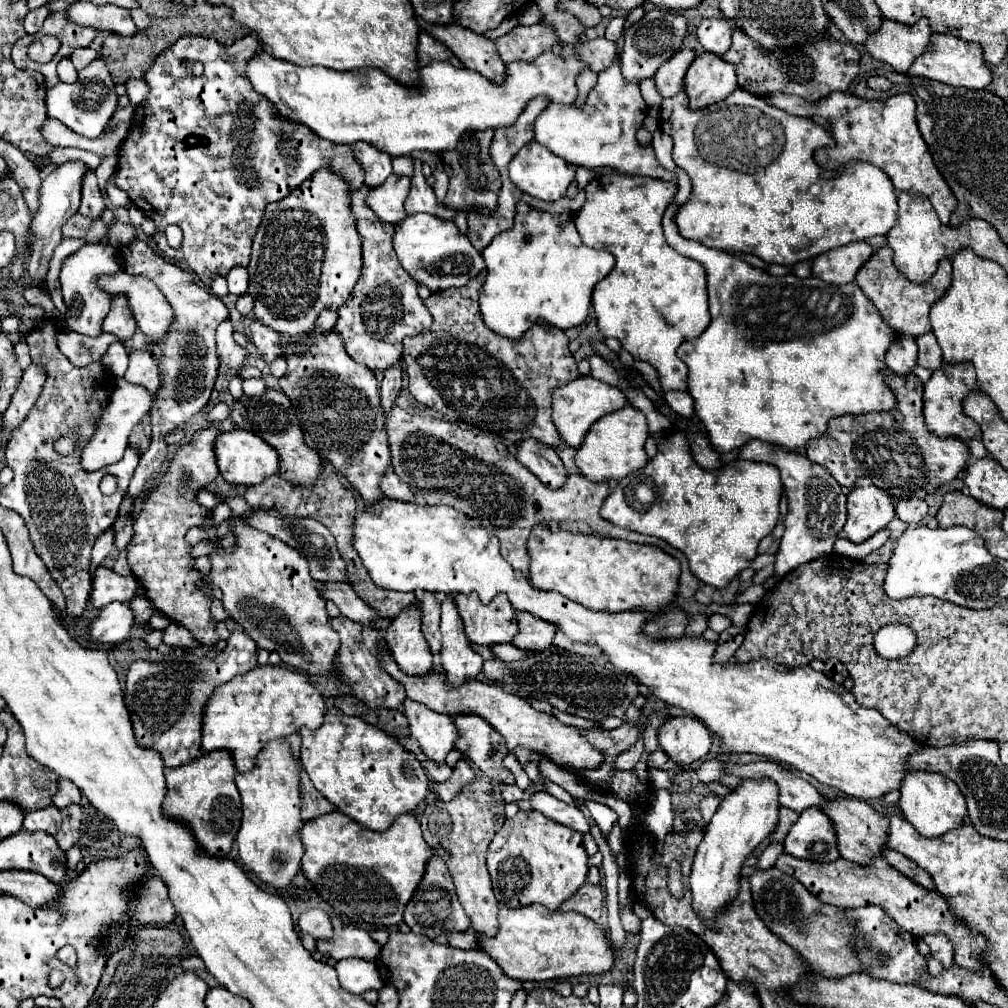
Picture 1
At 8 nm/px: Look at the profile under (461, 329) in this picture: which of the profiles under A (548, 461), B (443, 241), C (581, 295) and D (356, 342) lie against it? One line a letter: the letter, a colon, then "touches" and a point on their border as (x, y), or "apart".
A: touches (538, 441)
B: touches (457, 287)
C: touches (502, 335)
D: touches (419, 333)

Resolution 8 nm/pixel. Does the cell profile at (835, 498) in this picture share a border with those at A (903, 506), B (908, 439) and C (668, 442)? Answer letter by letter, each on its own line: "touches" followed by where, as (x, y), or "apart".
A: apart
B: touches (828, 471)
C: touches (772, 465)

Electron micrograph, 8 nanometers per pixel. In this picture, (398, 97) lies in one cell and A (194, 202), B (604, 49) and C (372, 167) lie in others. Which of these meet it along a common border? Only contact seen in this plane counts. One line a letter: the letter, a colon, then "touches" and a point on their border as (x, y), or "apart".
A: touches (279, 115)
B: touches (579, 57)
C: touches (374, 147)

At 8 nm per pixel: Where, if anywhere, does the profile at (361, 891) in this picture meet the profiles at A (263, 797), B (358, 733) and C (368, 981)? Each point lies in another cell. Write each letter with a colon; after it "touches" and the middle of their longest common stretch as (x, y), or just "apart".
A: touches (302, 845)
B: touches (367, 827)
C: apart

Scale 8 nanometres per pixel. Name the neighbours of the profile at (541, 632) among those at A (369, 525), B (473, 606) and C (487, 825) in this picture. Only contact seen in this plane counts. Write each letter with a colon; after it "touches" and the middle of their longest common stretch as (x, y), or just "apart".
A: touches (538, 617)
B: touches (517, 626)
C: apart

